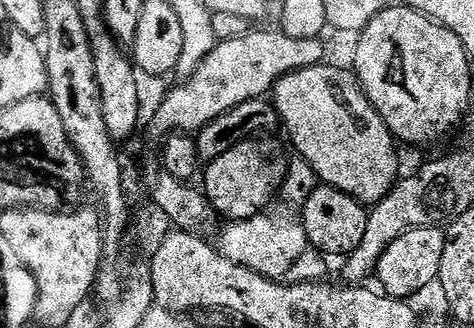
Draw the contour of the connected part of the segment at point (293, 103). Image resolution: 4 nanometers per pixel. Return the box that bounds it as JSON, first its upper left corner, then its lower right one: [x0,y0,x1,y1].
[272,62,399,206]

